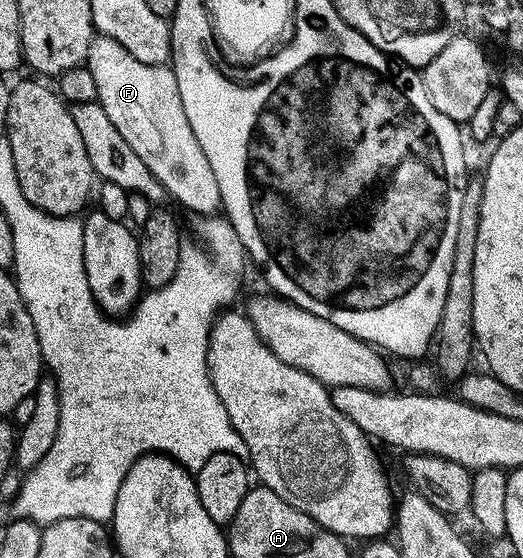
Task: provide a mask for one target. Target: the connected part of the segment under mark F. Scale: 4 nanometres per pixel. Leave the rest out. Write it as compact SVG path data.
M93 35L92 45L88 48L86 67L94 76L97 86L96 100L110 114L110 122L118 126L118 134L130 142L134 154L150 166L150 174L162 182L165 193L172 196L184 208L195 214L216 214L221 211L218 178L214 178L214 170L210 170L210 162L206 162L206 154L202 154L202 146L198 146L198 138L194 138L194 130L190 130L190 122L186 118L186 110L182 110L182 94L178 94L178 78L174 78L171 67L163 64L147 64L138 62L134 54L109 36Z

